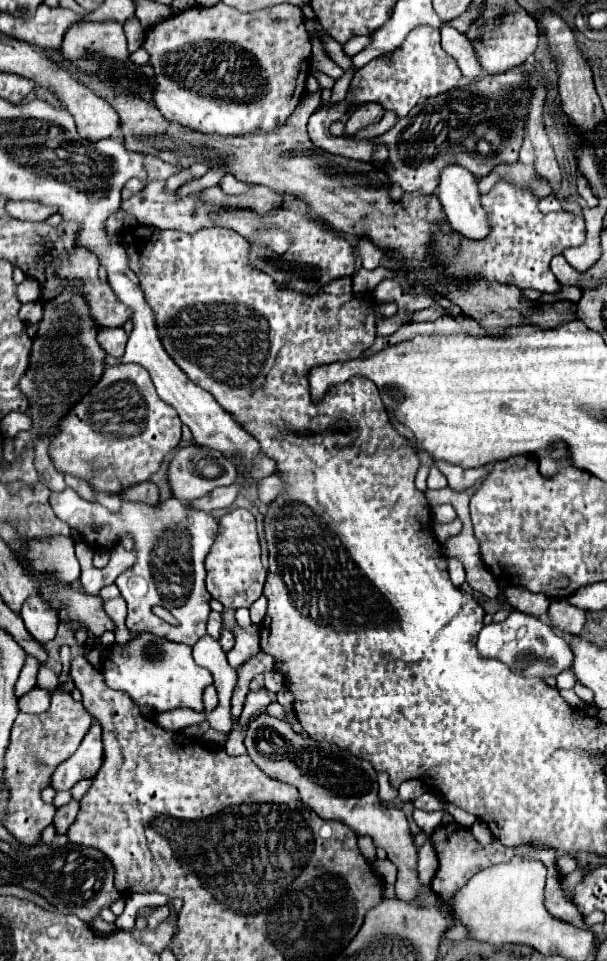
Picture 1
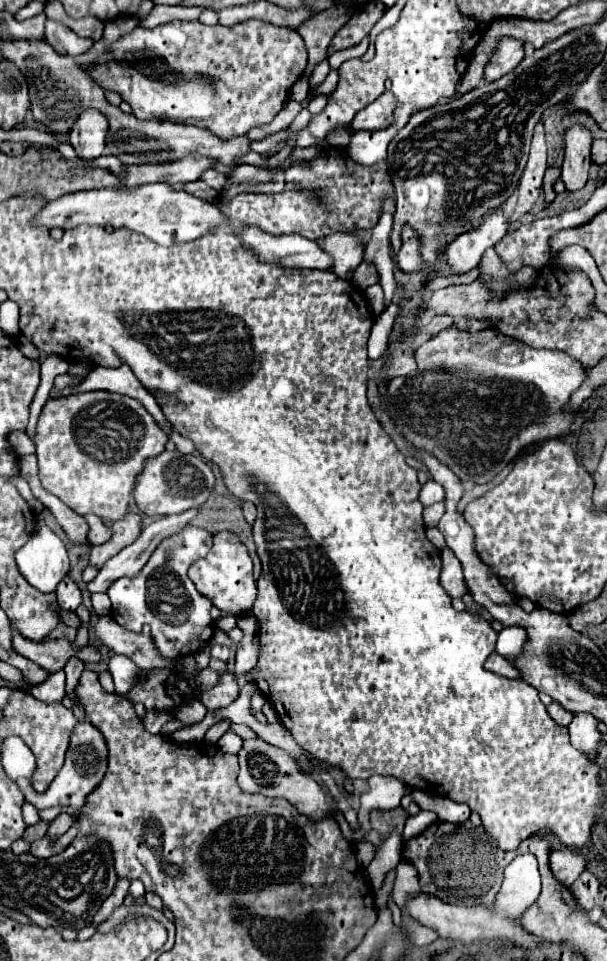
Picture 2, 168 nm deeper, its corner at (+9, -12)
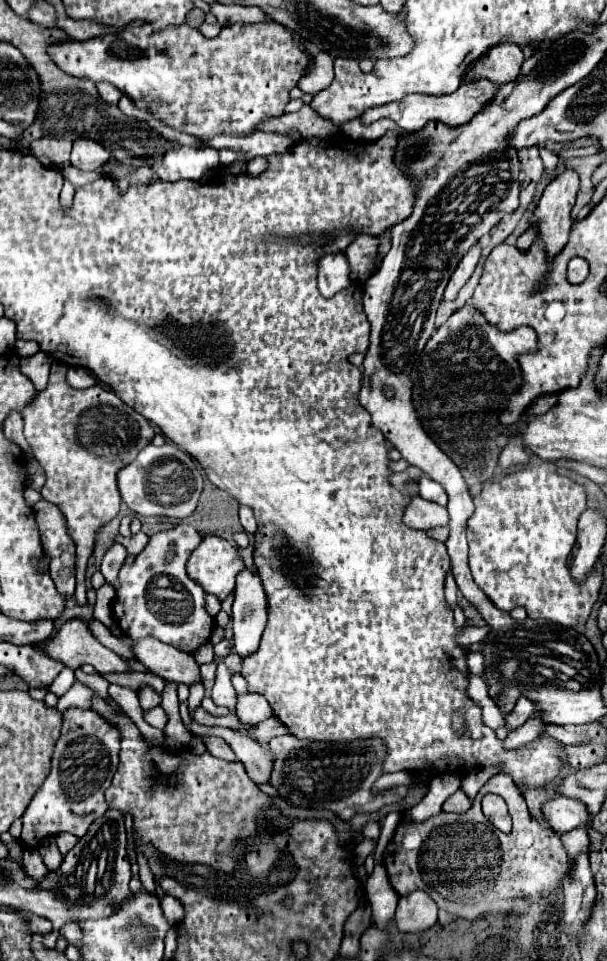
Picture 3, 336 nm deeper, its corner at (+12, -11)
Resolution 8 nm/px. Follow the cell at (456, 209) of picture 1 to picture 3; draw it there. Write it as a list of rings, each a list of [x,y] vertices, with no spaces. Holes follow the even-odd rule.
[[[476,244],[476,246],[472,248],[472,252],[468,252],[468,254],[464,256],[464,260],[458,264],[458,268],[454,270],[454,274],[452,274],[452,278],[450,278],[448,286],[446,286],[446,292],[444,292],[444,300],[446,300],[446,302],[456,300],[460,288],[462,288],[462,286],[468,282],[468,278],[472,276],[474,268],[476,268],[476,264],[478,264],[478,258],[480,258],[480,244]]]

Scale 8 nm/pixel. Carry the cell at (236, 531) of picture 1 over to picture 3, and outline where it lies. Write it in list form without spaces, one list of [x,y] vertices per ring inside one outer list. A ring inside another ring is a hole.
[[[204,536],[188,560],[188,576],[208,592],[224,600],[234,592],[234,578],[244,562],[234,546],[220,536]]]

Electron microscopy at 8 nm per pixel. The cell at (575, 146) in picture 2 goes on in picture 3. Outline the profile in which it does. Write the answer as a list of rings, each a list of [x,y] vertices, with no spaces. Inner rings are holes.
[[[574,170],[562,172],[556,180],[552,180],[532,218],[530,226],[538,226],[538,236],[544,244],[544,252],[548,256],[548,262],[552,262],[568,244],[568,234],[572,228],[572,206],[576,202],[576,192],[578,192],[580,178]]]

